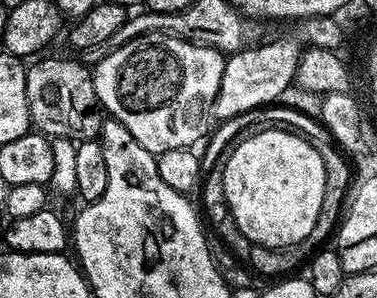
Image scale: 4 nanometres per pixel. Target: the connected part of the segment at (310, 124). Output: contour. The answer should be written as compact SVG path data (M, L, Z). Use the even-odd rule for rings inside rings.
M281 104L278 105L277 108L281 112L281 114L277 114L277 118L279 119L277 129L300 132L304 137L309 139L309 143L315 148L315 152L319 152L319 156L323 160L323 168L325 169L325 191L323 192L323 209L319 212L319 220L315 220L315 228L311 228L311 236L304 238L299 244L284 246L283 248L267 248L266 246L254 245L248 247L249 260L247 259L247 266L249 270L257 276L258 274L262 274L263 277L269 278L268 280L277 280L282 276L292 275L294 271L296 271L293 269L295 269L301 261L302 265L302 263L324 243L321 241L323 241L328 234L330 237L330 235L334 233L335 219L338 217L342 207L346 205L347 195L351 190L351 185L349 186L348 162L350 159L346 157L341 147L329 137L329 131L319 124L316 117L308 118L303 111L292 110L289 104ZM337 209L339 209L338 214ZM333 217L335 217L334 222Z

